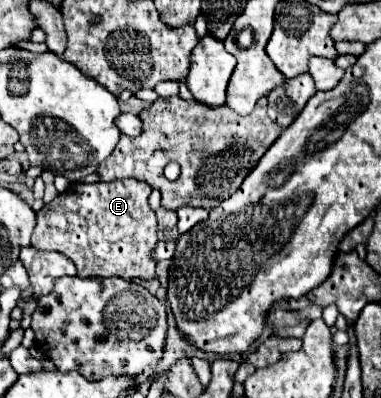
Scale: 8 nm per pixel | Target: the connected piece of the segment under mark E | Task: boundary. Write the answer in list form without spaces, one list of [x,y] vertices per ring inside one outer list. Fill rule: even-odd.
[[[138,179],[76,183],[36,213],[32,247],[58,251],[78,269],[78,277],[120,277],[124,281],[158,277],[154,259],[158,221],[148,205],[152,187]],[[146,261],[146,265],[142,265]]]

